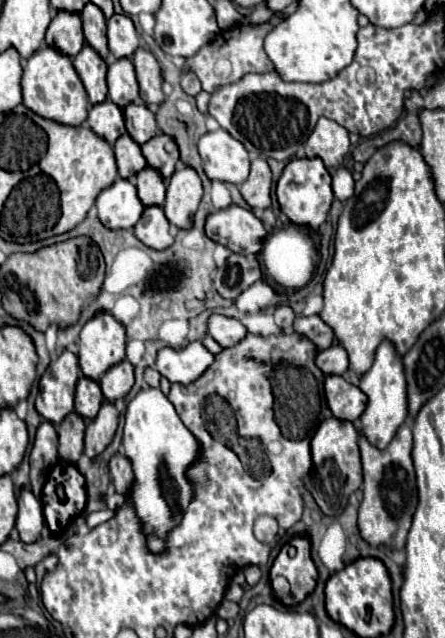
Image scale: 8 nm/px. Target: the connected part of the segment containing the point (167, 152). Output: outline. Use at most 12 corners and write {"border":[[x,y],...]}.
{"border":[[158,133],[142,145],[148,165],[164,179],[180,161],[176,141]]}

